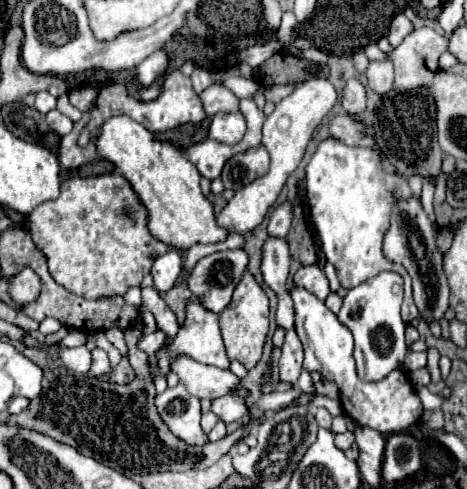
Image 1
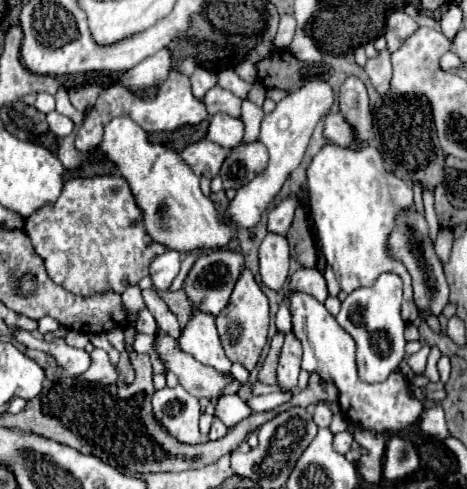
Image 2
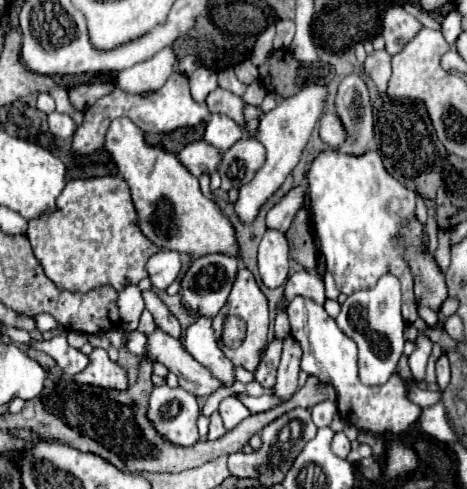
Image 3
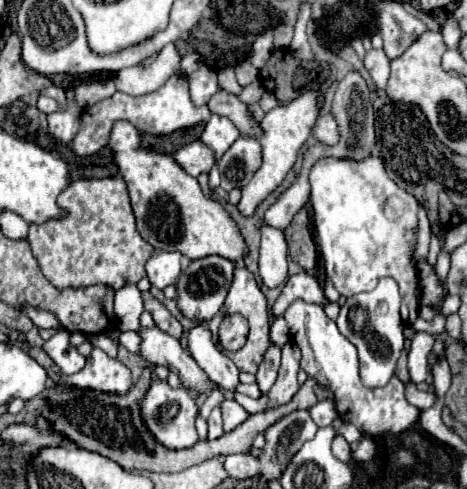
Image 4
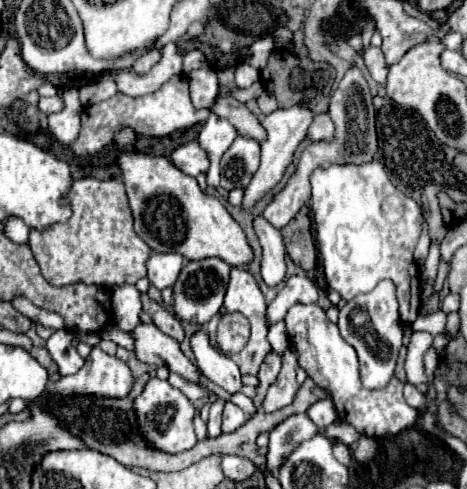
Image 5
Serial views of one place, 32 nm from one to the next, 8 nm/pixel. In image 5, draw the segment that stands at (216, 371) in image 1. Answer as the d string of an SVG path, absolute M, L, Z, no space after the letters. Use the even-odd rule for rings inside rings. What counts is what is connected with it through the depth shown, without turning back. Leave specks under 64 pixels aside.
M138 324L132 330L136 338L138 360L152 366L166 366L170 372L180 374L184 380L202 386L202 372L194 362L180 350L180 344L168 334L160 332L154 324Z

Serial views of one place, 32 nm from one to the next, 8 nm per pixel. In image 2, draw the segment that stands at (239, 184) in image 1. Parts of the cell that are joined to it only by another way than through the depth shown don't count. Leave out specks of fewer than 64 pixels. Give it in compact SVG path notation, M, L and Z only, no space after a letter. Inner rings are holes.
M262 142L236 146L232 154L224 160L222 170L220 170L224 190L242 188L254 176L264 172L266 166L268 166L268 150L264 148Z

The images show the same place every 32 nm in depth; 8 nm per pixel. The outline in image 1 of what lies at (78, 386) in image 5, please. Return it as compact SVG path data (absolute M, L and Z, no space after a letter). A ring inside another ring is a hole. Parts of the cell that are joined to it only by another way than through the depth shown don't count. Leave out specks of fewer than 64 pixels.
M94 348L92 350L92 368L90 374L92 376L102 376L110 370L110 362L108 362L108 354L102 348Z

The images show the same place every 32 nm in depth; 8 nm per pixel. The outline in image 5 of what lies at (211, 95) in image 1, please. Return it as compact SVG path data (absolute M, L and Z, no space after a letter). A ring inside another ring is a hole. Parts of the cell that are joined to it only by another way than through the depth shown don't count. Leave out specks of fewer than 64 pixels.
M218 94L210 110L212 110L214 114L230 120L232 126L238 130L240 136L248 136L248 138L254 138L254 140L258 140L258 142L264 140L266 132L264 132L264 128L260 126L260 122L256 120L256 116L246 108L246 104L238 102L234 96Z

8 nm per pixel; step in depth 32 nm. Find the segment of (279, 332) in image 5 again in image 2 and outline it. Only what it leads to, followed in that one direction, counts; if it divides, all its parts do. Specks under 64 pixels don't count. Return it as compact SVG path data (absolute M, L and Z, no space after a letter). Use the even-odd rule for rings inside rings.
M284 296L284 300L280 302L278 314L276 314L276 328L284 334L292 330L292 314L290 314L290 298L288 296Z

